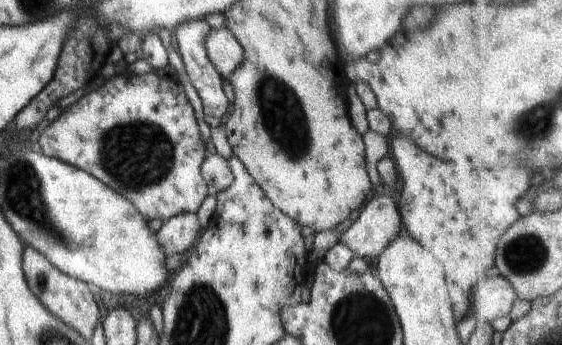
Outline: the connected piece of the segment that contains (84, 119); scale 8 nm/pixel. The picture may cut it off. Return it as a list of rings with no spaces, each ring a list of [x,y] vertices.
[[[155,72],[135,76],[113,75],[109,79],[106,79],[104,85],[81,96],[77,102],[69,106],[66,112],[60,113],[44,132],[42,132],[38,142],[41,146],[41,152],[46,156],[57,158],[62,162],[82,169],[84,172],[97,178],[100,182],[103,182],[109,189],[114,190],[115,193],[127,198],[147,221],[151,221],[152,219],[167,221],[169,218],[182,213],[196,213],[200,208],[201,202],[209,195],[206,183],[201,175],[201,164],[209,153],[206,151],[206,145],[202,139],[200,129],[198,129],[194,109],[192,105],[190,105],[190,100],[184,92],[184,87],[179,80],[176,80],[176,78],[172,76],[168,78],[168,75],[159,75]]]

